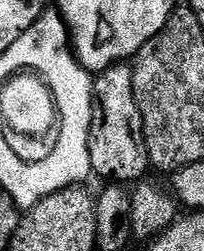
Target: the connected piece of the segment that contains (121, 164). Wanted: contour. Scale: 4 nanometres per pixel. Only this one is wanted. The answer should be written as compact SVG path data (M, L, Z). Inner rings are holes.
M130 65L110 66L94 79L89 160L94 177L107 178L103 180L111 184L134 184L149 170L145 128L141 124L141 112L133 92L133 69Z

